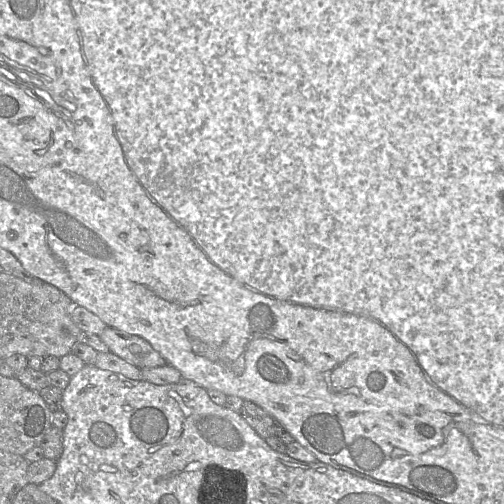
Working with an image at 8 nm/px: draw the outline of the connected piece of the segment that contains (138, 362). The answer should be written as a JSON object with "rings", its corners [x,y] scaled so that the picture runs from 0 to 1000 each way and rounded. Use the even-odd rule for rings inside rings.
{"rings":[[[214,647],[196,669],[214,687],[220,700],[278,732],[329,722],[323,706],[278,667]]]}

